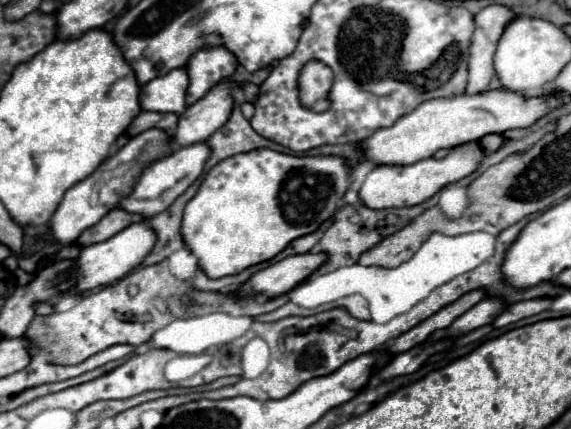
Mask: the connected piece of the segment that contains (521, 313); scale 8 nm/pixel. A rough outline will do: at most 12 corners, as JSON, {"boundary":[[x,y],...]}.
{"boundary":[[550,299],[520,301],[504,309],[494,327],[536,315],[548,309]]}

